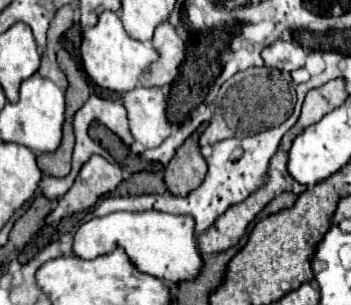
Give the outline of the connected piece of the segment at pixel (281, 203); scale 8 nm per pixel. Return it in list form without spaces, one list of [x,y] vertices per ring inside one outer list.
[[[283,192],[279,196],[275,196],[275,200],[271,200],[271,204],[267,204],[267,208],[263,208],[263,212],[257,216],[257,220],[263,220],[265,216],[269,214],[275,214],[279,210],[285,210],[285,208],[291,208],[295,204],[297,196],[293,192]]]

